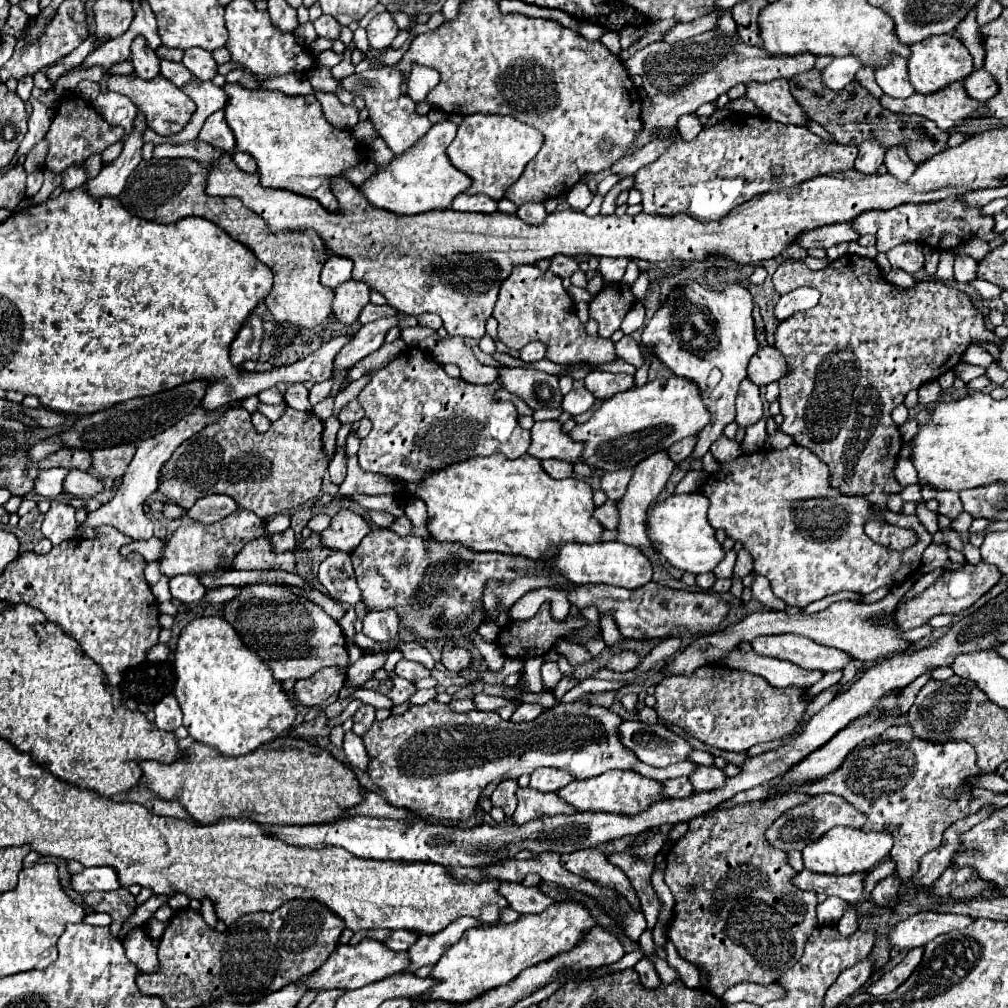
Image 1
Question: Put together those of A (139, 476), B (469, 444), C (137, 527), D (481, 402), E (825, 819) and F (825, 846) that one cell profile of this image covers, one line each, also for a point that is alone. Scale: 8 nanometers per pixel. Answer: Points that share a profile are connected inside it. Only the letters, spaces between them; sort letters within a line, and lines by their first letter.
A C
B D
E
F

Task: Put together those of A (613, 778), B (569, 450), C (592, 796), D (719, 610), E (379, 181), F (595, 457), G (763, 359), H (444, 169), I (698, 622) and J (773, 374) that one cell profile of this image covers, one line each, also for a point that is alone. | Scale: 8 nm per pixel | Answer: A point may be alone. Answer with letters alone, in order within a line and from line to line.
A C
B
D I
E H
F
G J

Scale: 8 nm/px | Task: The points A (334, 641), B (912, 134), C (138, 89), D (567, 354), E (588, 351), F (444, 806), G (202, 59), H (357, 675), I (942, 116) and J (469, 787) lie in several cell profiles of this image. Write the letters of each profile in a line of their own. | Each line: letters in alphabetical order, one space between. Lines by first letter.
A
B
C
D E
F J
G
H
I

